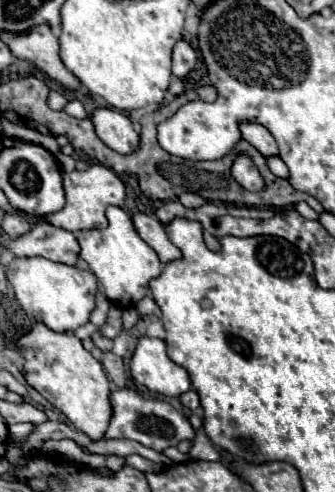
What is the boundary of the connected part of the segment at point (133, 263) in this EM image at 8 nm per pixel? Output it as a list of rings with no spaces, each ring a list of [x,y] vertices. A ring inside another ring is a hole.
[[[120,206],[106,208],[108,226],[104,230],[82,230],[78,234],[80,258],[88,262],[90,270],[96,274],[98,282],[104,286],[106,296],[120,308],[130,308],[148,296],[148,282],[162,272],[162,262],[158,254],[138,236],[132,218]]]

